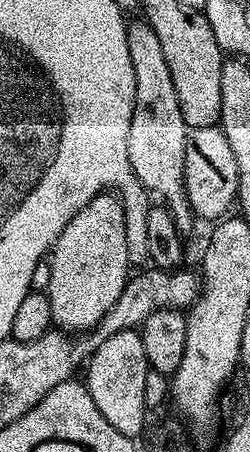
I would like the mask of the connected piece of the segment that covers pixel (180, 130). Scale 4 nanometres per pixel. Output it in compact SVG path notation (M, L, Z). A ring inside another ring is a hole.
M134 20L128 22L128 47L130 48L130 64L134 64L134 112L130 116L130 137L126 140L126 152L130 152L130 164L134 168L134 176L138 176L138 180L146 187L149 195L158 197L162 200L163 205L167 206L169 212L174 216L176 227L181 232L188 232L194 223L194 215L192 213L192 206L188 202L186 196L186 188L184 187L184 165L186 164L186 136L189 132L189 126L186 120L182 120L182 108L178 108L178 92L174 89L174 80L170 77L170 68L166 65L166 55L162 53L162 43L158 41L158 36L154 36L154 28L150 28L150 24L143 20Z

